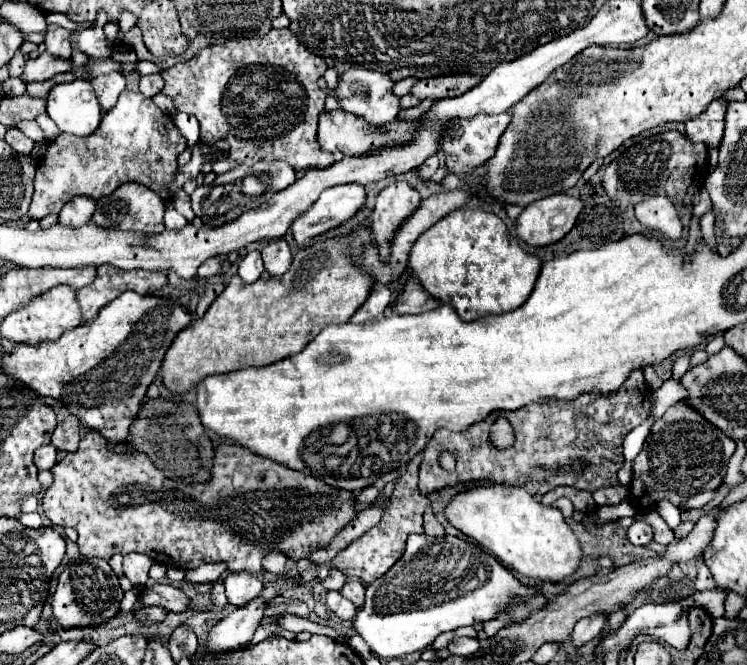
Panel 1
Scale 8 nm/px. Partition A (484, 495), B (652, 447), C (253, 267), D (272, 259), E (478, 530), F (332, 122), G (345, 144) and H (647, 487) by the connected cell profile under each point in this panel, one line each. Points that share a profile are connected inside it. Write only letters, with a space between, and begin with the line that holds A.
A E
B H
C
D
F G

